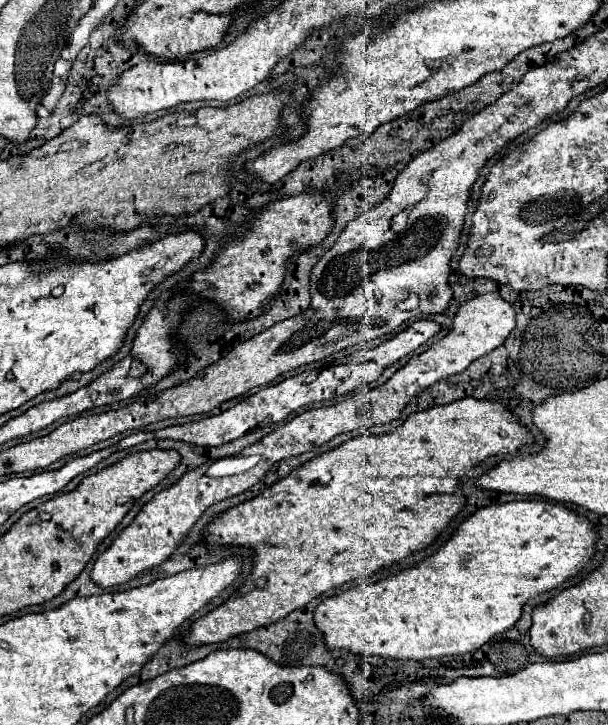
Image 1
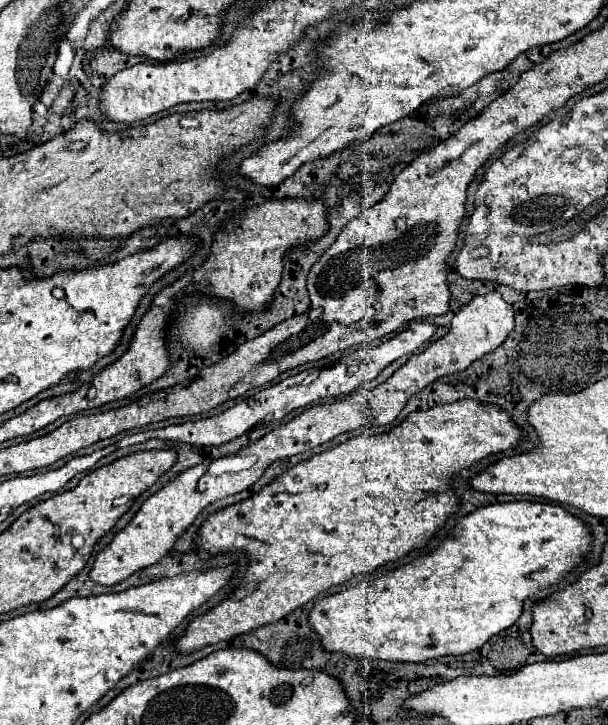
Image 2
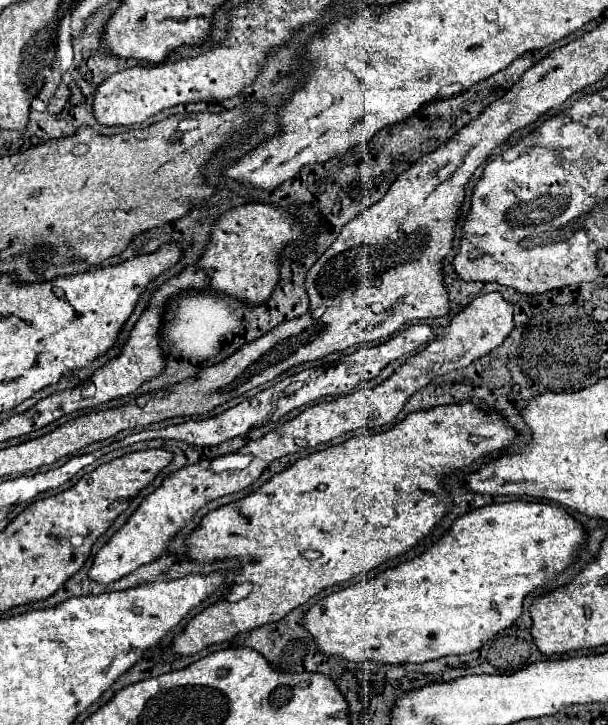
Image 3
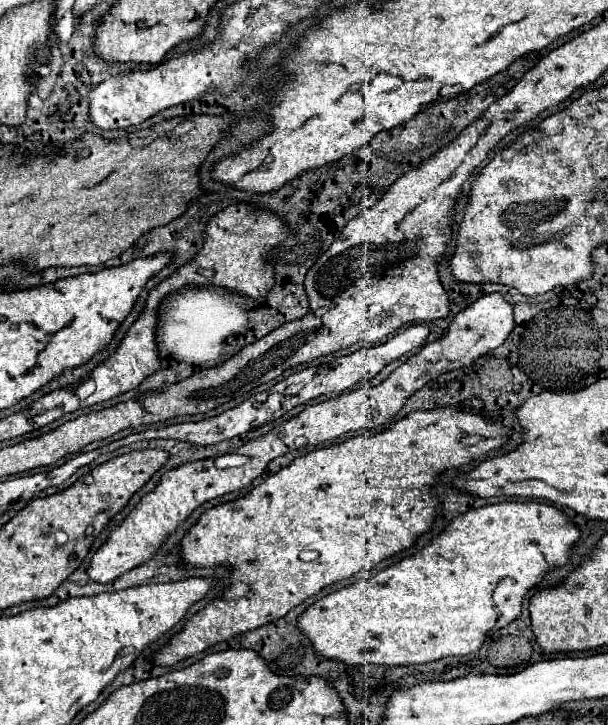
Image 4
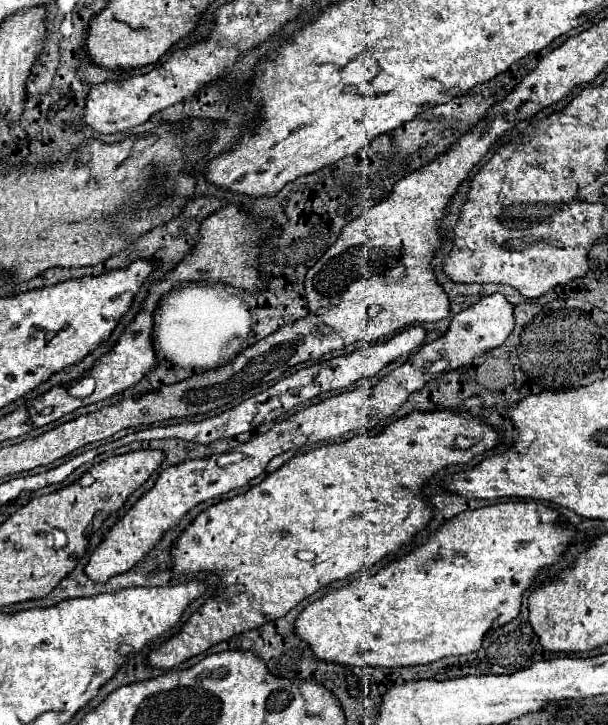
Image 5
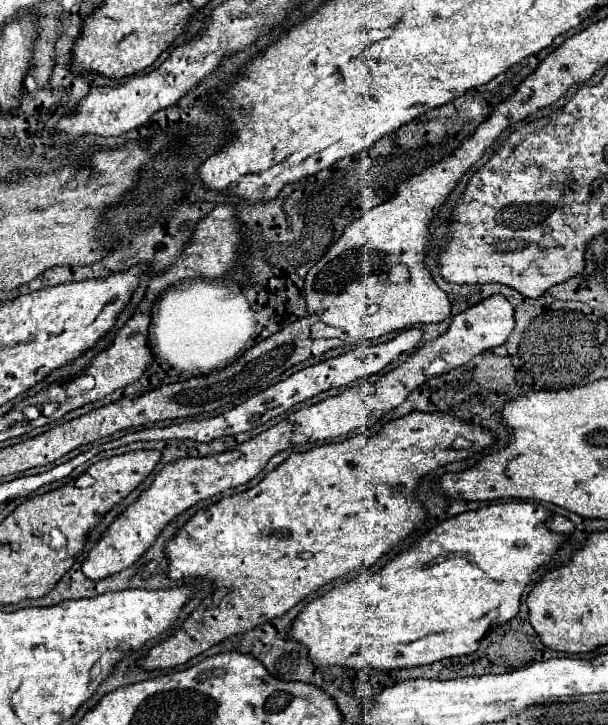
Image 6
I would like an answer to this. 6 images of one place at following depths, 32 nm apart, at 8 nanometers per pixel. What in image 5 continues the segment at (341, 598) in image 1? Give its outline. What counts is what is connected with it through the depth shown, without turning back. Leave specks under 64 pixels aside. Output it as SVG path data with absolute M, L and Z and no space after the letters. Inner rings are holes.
M500 502L500 504L490 504L478 510L468 510L462 512L454 518L450 518L448 522L444 522L440 526L440 530L432 532L422 546L418 546L416 550L400 556L398 560L390 562L386 568L382 568L380 572L376 572L374 576L362 576L358 580L354 580L352 584L332 590L326 596L310 602L300 616L296 618L294 624L294 632L296 636L300 636L300 640L304 640L310 648L312 648L312 656L316 656L316 660L322 662L332 662L332 664L342 664L342 666L356 666L356 668L364 668L364 666L380 666L380 668L402 668L402 666L418 666L418 664L430 664L436 662L440 658L446 656L462 656L462 654L470 654L476 652L482 646L484 634L490 628L498 628L508 624L510 620L514 620L518 616L520 604L522 604L522 594L526 588L532 586L534 576L544 568L544 566L552 566L560 560L562 552L566 550L566 546L570 544L570 540L574 538L574 530L566 530L560 528L558 522L560 514L540 502Z

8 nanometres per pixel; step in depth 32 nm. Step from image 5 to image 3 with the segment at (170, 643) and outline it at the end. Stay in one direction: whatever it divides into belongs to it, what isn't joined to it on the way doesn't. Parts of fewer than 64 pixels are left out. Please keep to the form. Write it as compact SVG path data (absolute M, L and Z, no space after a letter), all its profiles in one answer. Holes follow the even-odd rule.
M470 402L410 412L402 422L394 424L386 432L354 436L344 444L312 452L280 474L274 474L246 498L208 512L200 520L198 528L194 528L186 538L192 560L200 564L228 558L238 560L240 572L236 578L240 582L250 582L252 592L238 602L214 602L196 614L186 624L184 632L172 640L172 646L164 650L162 660L174 662L182 656L194 656L212 644L232 640L236 634L276 622L324 588L350 580L354 574L368 572L414 548L448 512L450 502L448 494L442 490L442 478L456 468L470 466L470 462L480 456L506 448L514 436L514 428L510 428L502 416L496 412L484 412ZM306 552L316 554L316 558L306 558Z

